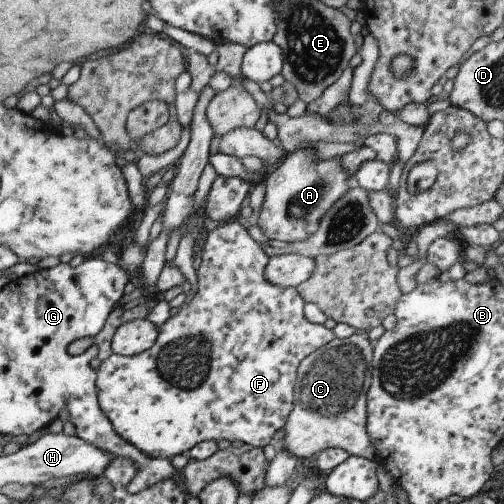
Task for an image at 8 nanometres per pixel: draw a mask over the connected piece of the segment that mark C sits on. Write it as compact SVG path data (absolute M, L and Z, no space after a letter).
M355 332L347 339L332 339L327 345L321 346L316 352L309 354L299 364L294 385L294 406L284 425L284 442L275 445L284 449L295 458L314 457L326 449L339 448L347 455L354 455L374 461L375 450L368 440L367 423L367 392L370 386L372 346L364 333Z

